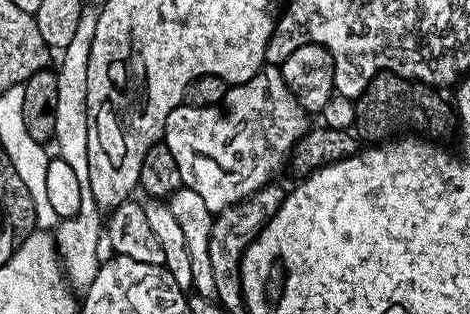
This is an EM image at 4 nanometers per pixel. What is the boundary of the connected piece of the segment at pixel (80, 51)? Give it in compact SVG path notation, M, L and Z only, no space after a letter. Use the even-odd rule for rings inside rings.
M86 21L79 22L76 29L76 37L72 37L72 45L68 45L66 50L61 52L62 64L56 67L58 72L58 92L56 93L56 129L54 130L53 142L58 143L57 158L68 161L68 166L72 168L74 176L80 180L80 209L72 217L61 220L54 229L55 244L59 253L65 277L73 290L84 293L91 287L92 281L96 279L102 261L98 259L98 249L100 241L104 235L104 217L98 206L98 202L92 194L92 185L88 181L88 117L86 116L86 94L88 93L88 57L90 56L90 46L94 36L93 26Z

